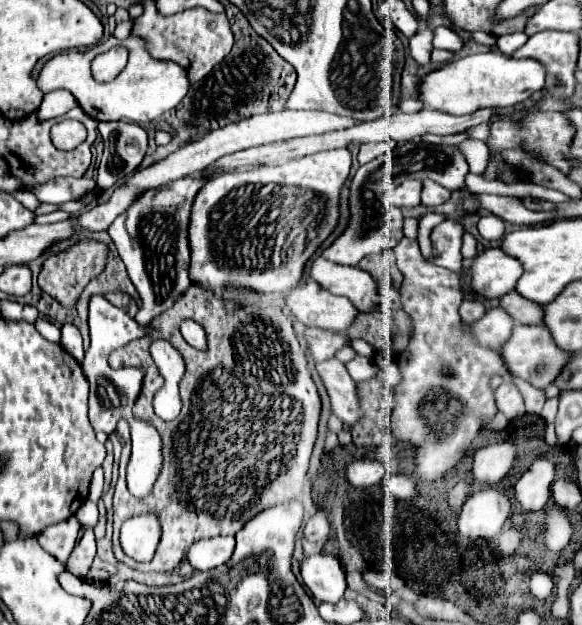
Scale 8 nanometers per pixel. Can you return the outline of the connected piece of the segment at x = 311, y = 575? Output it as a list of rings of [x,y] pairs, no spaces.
[[[325,554],[303,558],[301,578],[311,596],[319,602],[337,602],[347,588],[339,560]]]

